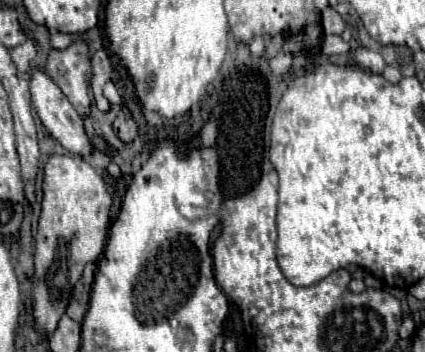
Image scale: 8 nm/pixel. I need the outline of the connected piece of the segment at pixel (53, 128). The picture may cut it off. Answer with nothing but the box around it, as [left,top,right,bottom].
[30,70,92,156]

